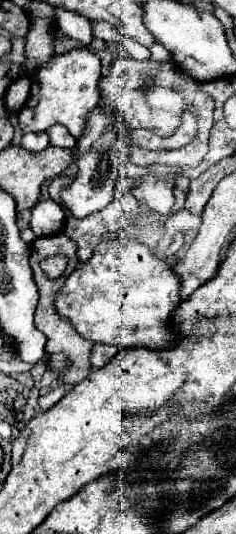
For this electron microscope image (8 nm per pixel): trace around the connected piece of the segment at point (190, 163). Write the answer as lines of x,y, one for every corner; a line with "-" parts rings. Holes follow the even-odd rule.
121,55
111,63
111,71
107,77
99,81
99,93
101,93
101,105
103,109
119,117
121,125
127,131
125,143
129,147
129,161
135,165
149,165
149,163
169,163
179,167
195,167
207,153
207,141
209,141
209,129
213,125
213,99
201,91
199,83
193,81
193,77
181,73
175,63
165,61
157,63
153,59
149,61
137,61
129,55
-
189,111
197,123
199,131
197,137
181,147
181,149
165,149
165,151
149,151
149,149
137,149
131,141
131,131
135,129
149,129
159,131
159,135
171,135
183,121
183,113

